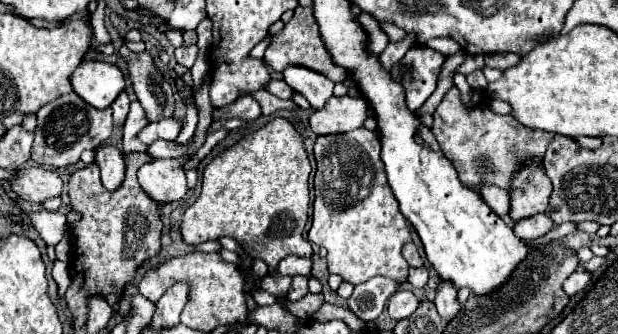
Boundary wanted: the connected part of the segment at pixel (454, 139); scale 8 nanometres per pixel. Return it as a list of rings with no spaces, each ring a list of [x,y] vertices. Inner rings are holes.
[[[450,88],[434,112],[432,132],[444,152],[444,156],[458,170],[460,180],[478,192],[480,184],[498,184],[510,190],[512,174],[528,160],[542,160],[554,134],[544,130],[530,130],[514,120],[510,114],[498,116],[490,112],[490,98],[484,96],[476,108],[464,108],[458,88]]]

